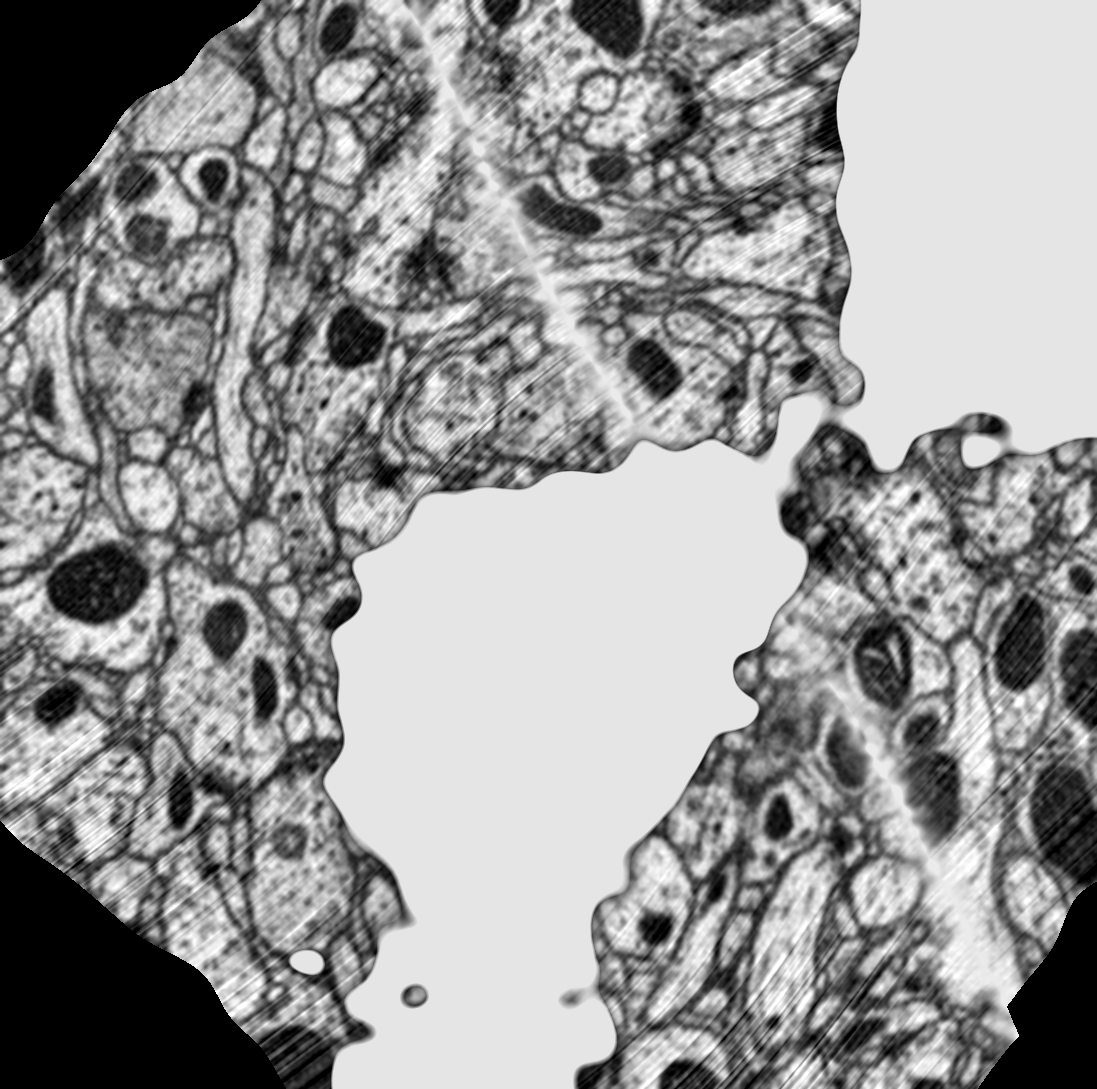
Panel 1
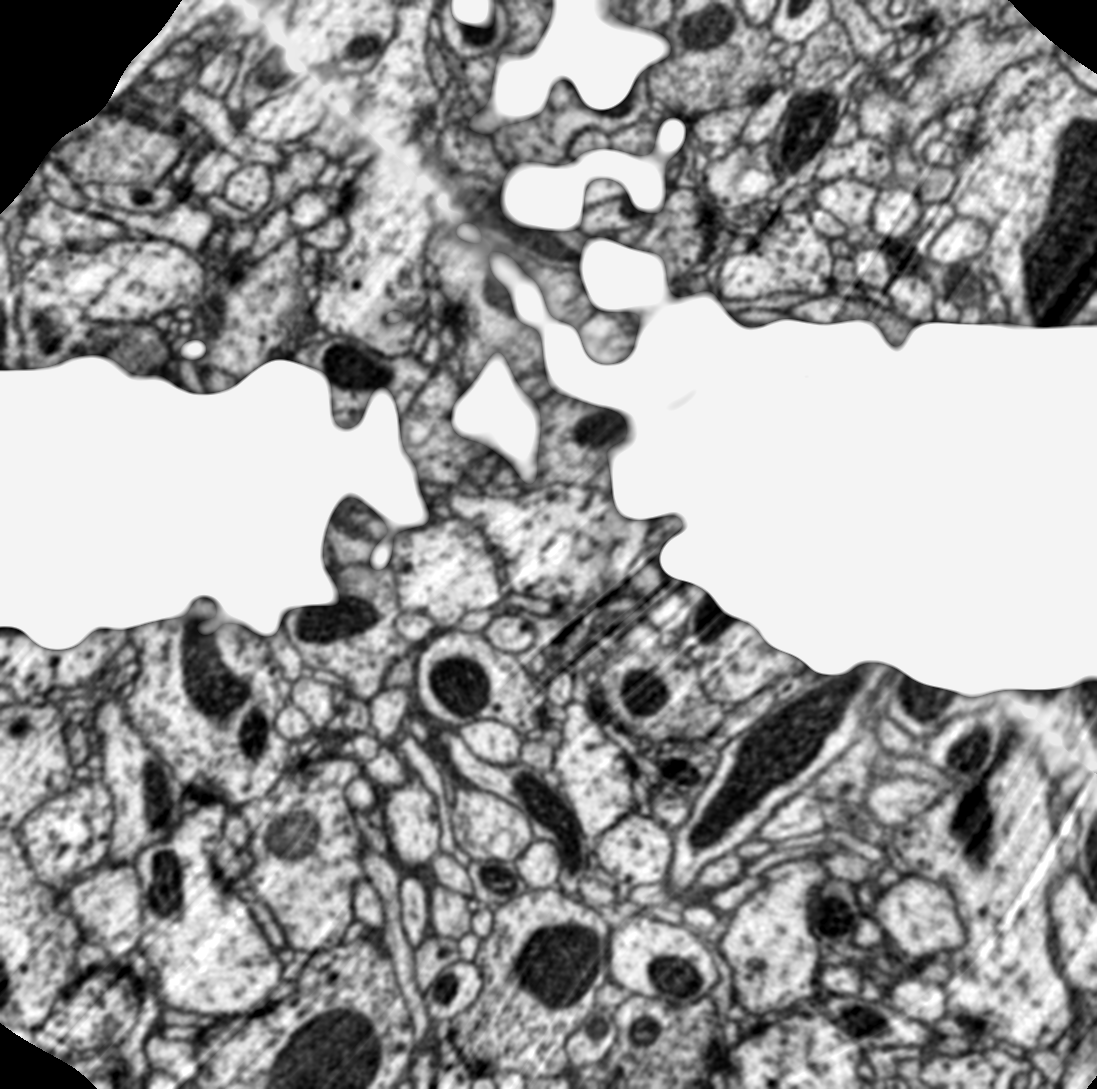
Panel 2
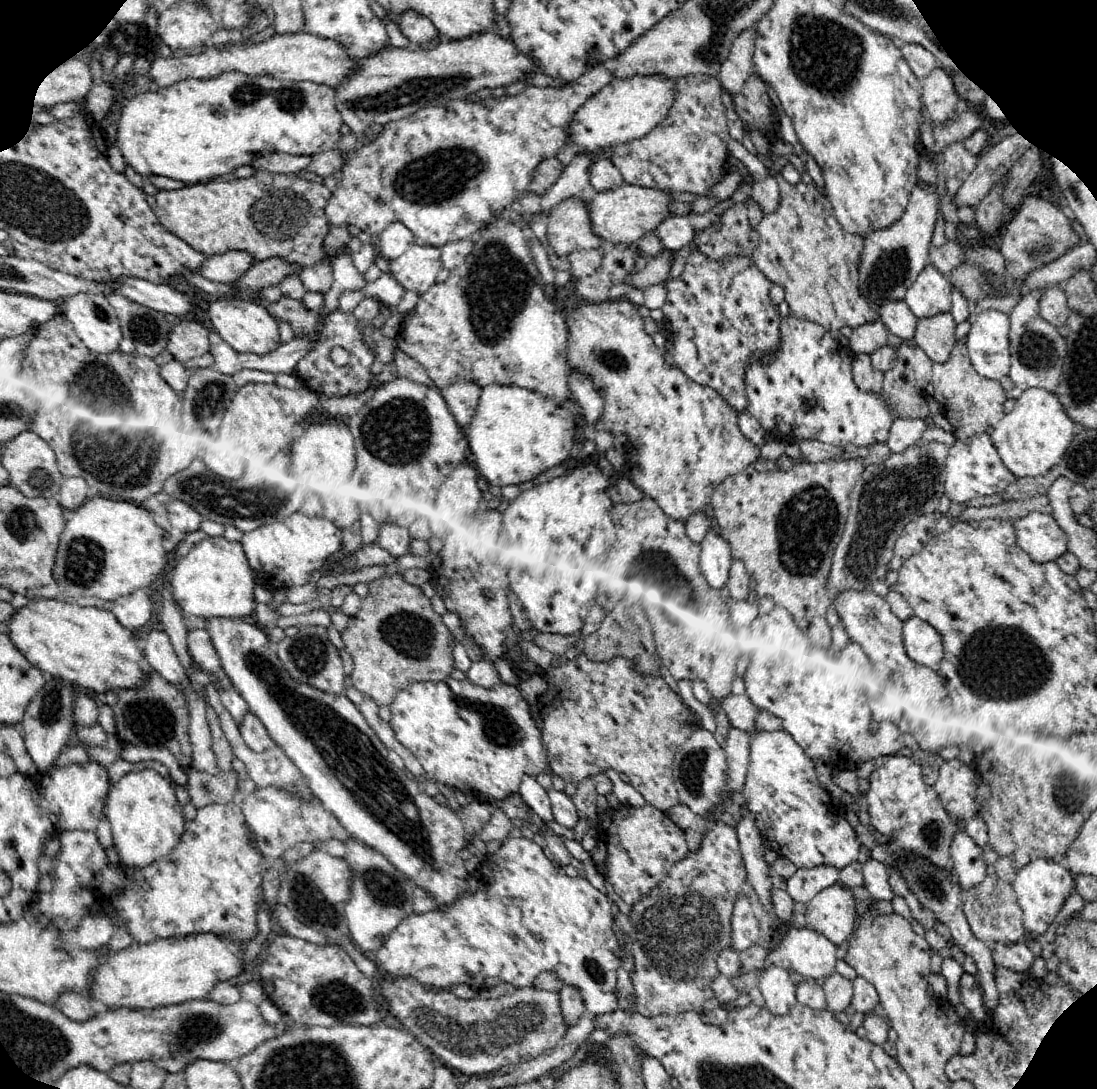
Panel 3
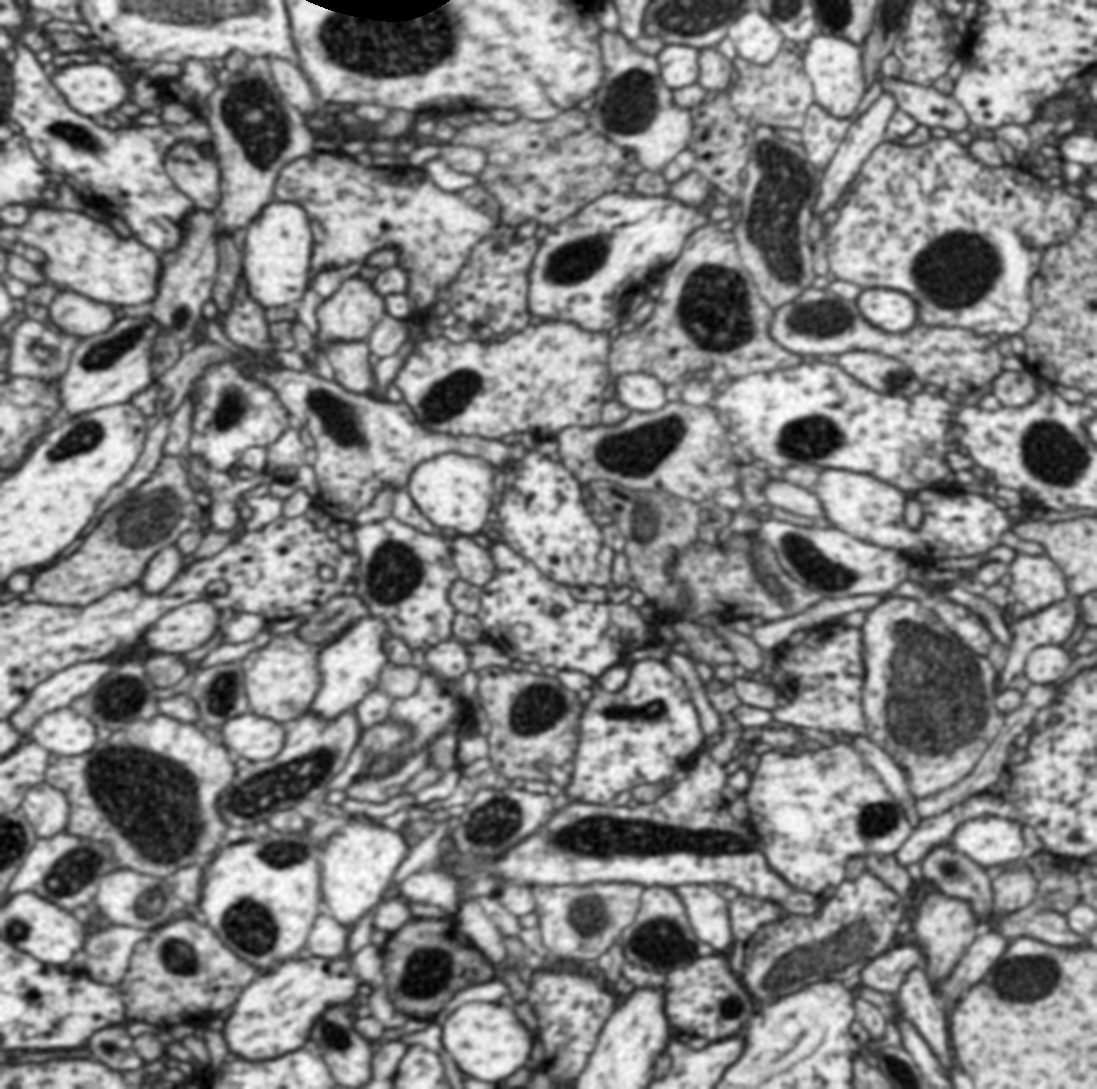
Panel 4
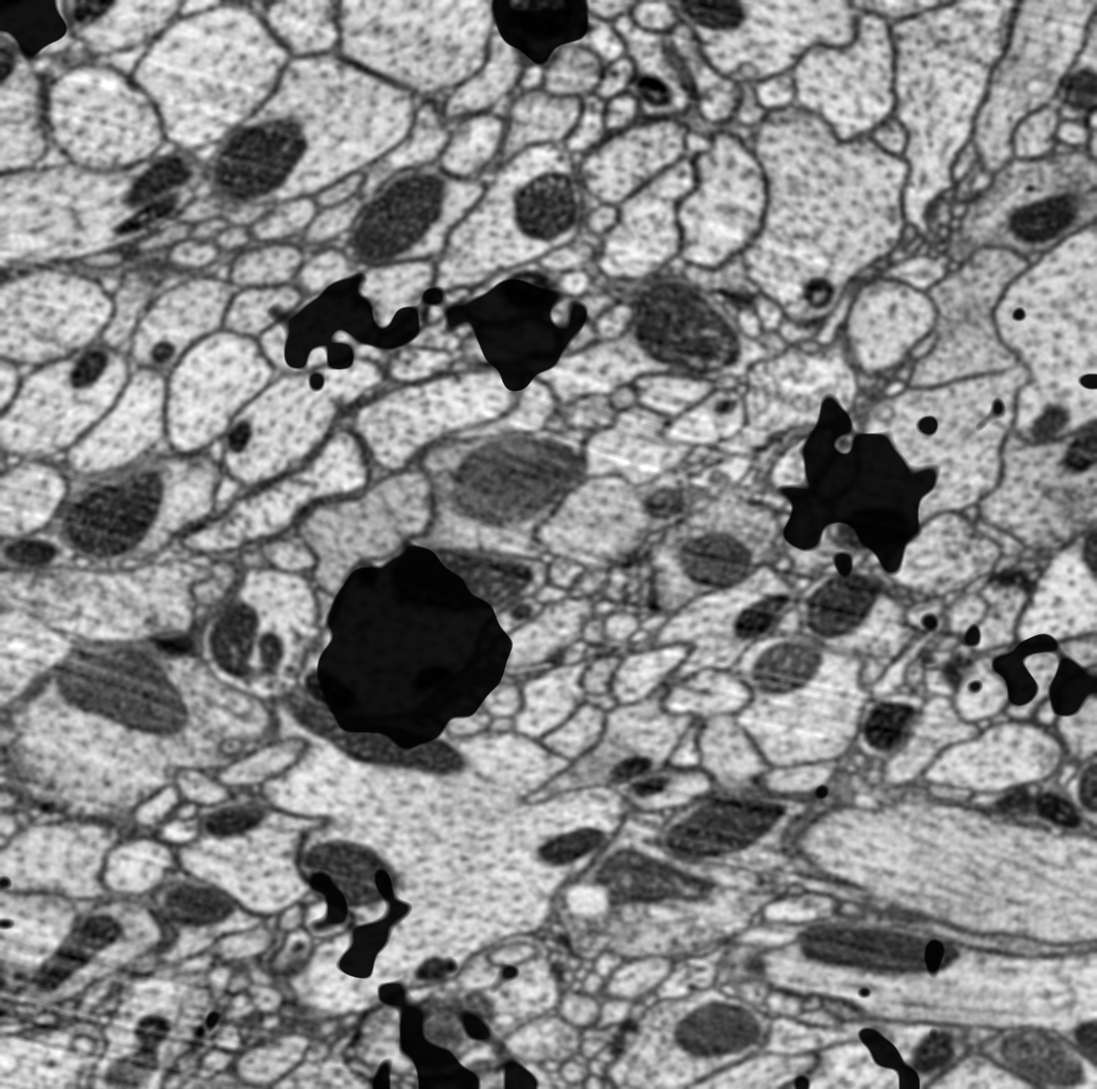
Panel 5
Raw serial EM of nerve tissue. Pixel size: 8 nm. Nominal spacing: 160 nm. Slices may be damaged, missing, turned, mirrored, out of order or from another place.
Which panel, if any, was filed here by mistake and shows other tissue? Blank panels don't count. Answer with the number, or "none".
5

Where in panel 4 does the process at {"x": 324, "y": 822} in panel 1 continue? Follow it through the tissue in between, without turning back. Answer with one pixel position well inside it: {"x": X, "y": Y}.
{"x": 158, "y": 514}

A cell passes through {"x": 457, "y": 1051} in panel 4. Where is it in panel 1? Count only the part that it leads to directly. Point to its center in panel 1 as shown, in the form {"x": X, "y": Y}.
{"x": 881, "y": 891}

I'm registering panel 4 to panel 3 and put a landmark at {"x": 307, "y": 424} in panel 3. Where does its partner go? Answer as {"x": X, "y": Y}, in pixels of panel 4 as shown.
{"x": 323, "y": 639}

